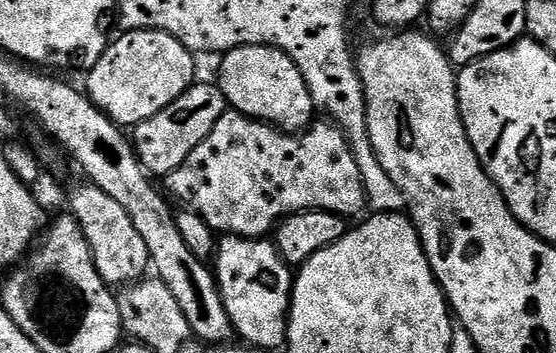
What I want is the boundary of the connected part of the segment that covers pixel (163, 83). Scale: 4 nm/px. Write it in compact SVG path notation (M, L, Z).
M128 30L118 36L120 38L116 42L115 39L108 41L101 60L97 60L97 64L86 71L85 93L91 99L91 103L106 118L110 118L116 126L134 128L145 120L149 120L149 116L157 116L157 112L161 112L161 108L169 108L169 104L173 104L173 100L177 100L177 96L181 96L189 87L195 85L197 58L189 48L185 48L185 44L181 44L181 40L169 36L169 32Z

